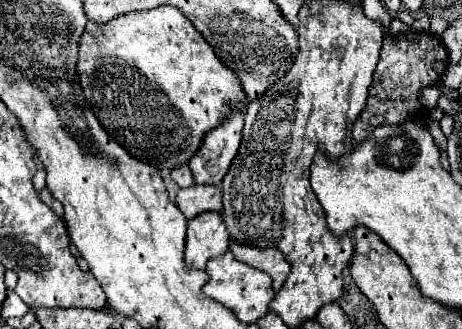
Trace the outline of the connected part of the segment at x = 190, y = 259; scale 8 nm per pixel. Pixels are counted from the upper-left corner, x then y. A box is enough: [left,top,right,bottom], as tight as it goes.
[184,211,230,269]

